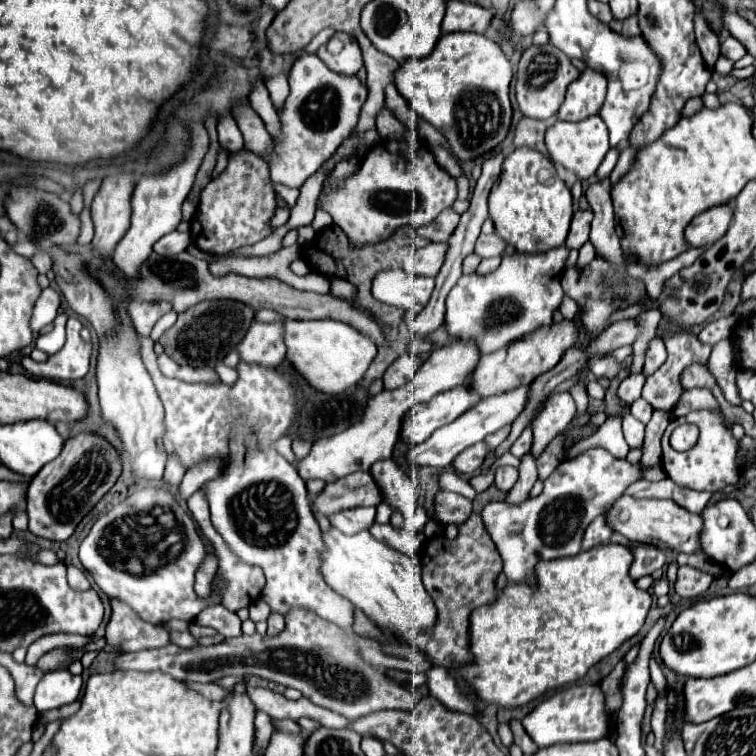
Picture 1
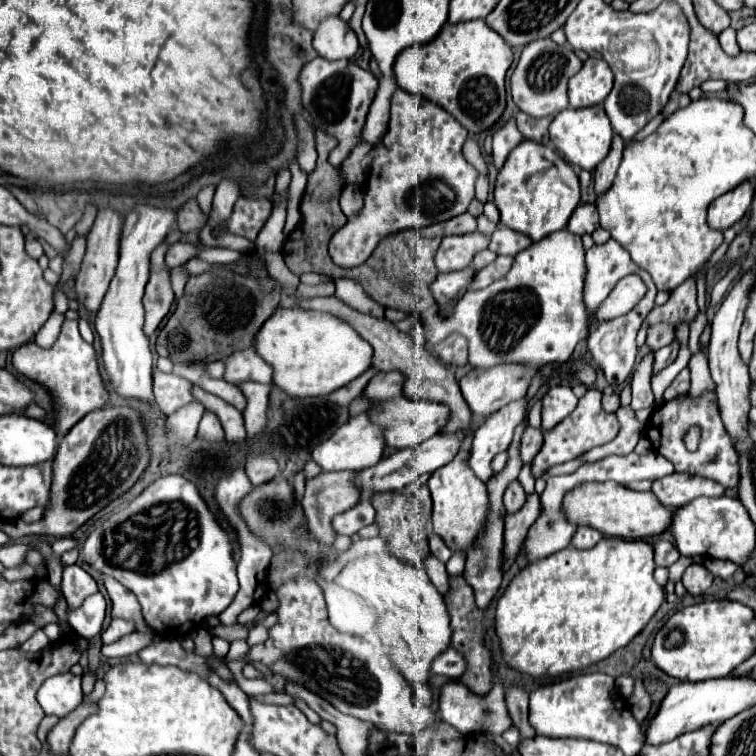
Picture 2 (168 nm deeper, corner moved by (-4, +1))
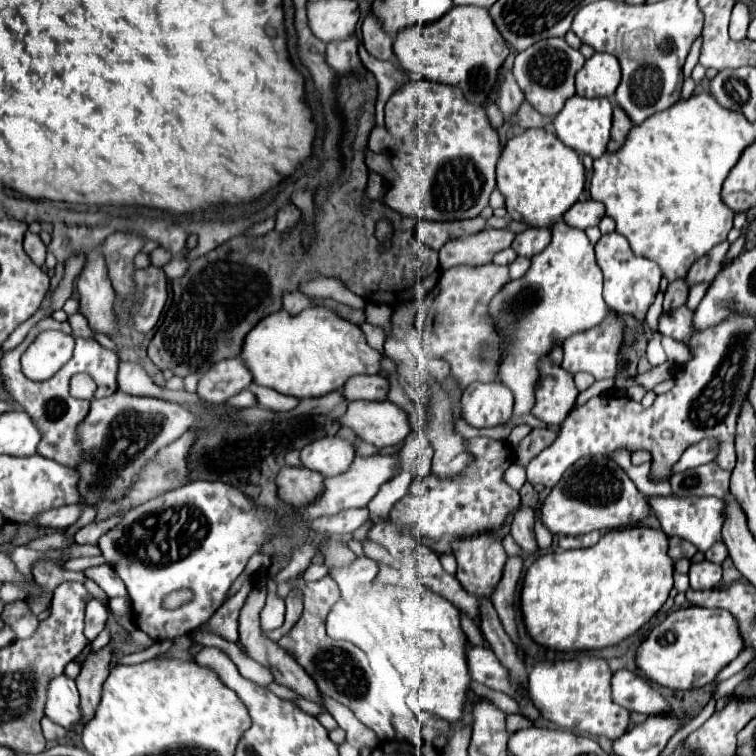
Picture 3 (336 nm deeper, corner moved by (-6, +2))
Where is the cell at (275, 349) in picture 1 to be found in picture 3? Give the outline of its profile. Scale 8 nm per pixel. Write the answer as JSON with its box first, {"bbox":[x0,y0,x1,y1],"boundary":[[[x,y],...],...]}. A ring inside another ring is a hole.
{"bbox":[197,357,251,403],"boundary":[[[239,357],[215,363],[197,385],[197,395],[209,403],[225,403],[251,385],[251,373]]]}

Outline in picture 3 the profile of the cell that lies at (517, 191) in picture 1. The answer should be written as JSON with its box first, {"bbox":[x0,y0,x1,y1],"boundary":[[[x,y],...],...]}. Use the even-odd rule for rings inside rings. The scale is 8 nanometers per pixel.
{"bbox":[497,129,585,227],"boundary":[[[525,129],[513,135],[497,161],[497,189],[505,197],[507,215],[515,221],[525,221],[533,227],[549,227],[553,219],[579,199],[585,189],[585,167],[571,147],[545,129]]]}

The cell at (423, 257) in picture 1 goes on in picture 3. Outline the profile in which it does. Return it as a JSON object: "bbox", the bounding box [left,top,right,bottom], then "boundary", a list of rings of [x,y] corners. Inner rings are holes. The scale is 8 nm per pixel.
{"bbox":[439,229,515,269],"boundary":[[[483,229],[477,235],[451,239],[439,251],[439,265],[441,269],[455,265],[487,265],[497,251],[511,247],[513,239],[515,233],[507,229]]]}

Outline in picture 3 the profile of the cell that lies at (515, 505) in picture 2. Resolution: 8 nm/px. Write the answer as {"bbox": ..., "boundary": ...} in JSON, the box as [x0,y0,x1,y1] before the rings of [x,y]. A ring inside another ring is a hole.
{"bbox":[511,505,539,553],"boundary":[[[521,505],[519,511],[513,517],[513,523],[511,523],[511,537],[527,553],[537,553],[537,549],[539,549],[537,541],[535,541],[533,525],[535,525],[535,513],[533,513],[533,509]]]}

